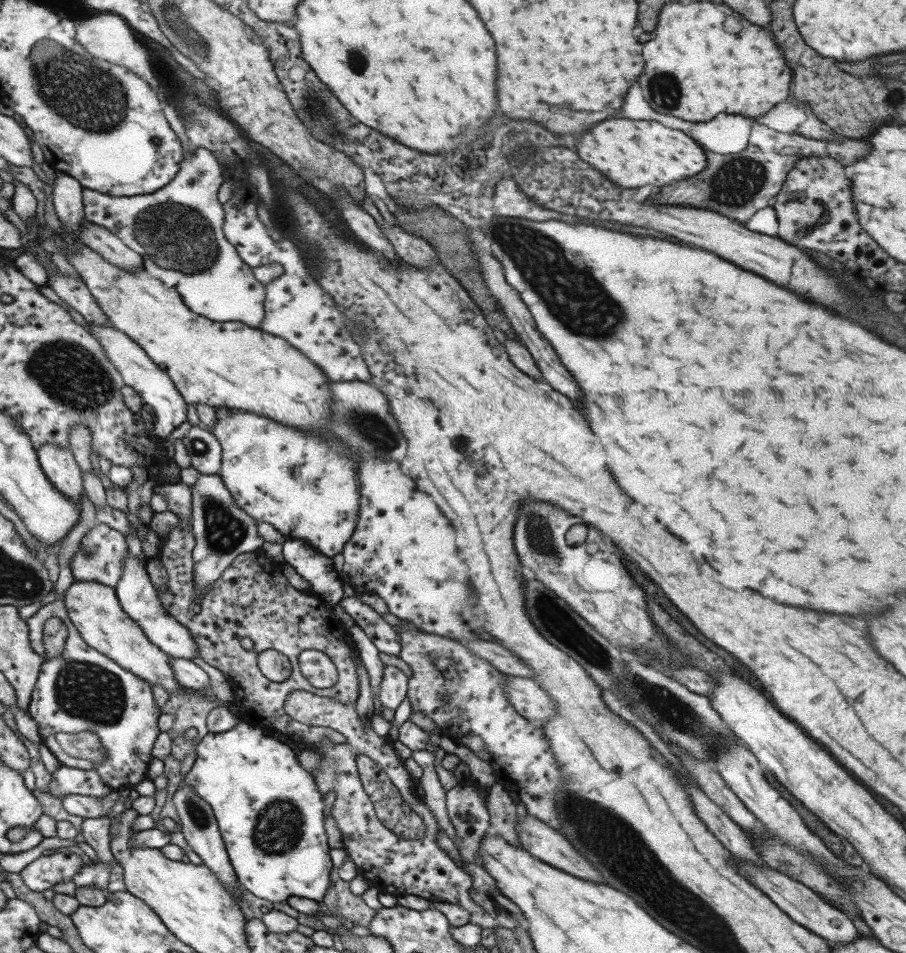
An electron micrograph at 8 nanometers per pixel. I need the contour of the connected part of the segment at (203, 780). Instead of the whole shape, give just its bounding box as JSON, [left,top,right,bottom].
[183,722,333,904]

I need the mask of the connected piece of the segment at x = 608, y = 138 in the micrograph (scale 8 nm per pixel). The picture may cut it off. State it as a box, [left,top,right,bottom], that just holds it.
[575,118,707,190]

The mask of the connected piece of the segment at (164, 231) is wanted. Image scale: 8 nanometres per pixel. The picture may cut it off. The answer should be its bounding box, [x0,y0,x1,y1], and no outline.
[81,148,269,328]

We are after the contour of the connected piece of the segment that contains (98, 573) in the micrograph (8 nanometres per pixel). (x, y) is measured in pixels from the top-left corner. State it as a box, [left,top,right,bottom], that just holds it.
[69,524,127,588]

